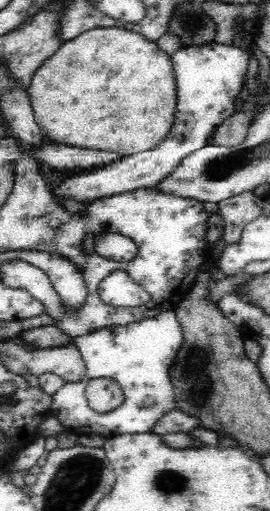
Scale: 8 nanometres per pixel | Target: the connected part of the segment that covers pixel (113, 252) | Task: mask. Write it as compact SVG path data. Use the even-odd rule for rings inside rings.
M105 232L105 234L95 236L95 252L101 258L109 258L113 262L127 264L129 260L133 260L139 254L139 248L131 238L123 234Z

